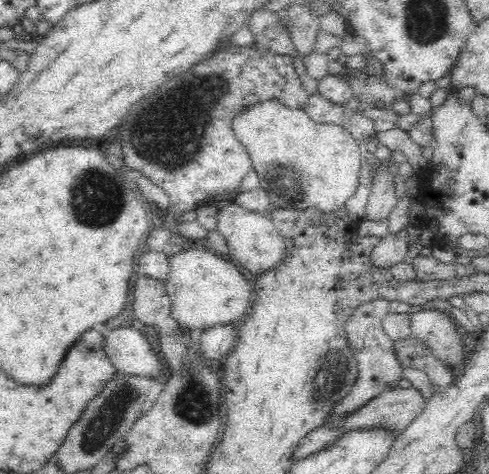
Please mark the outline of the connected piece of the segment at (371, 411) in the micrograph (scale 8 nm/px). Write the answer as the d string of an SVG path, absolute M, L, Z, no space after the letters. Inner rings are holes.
M398 387L392 390L386 390L386 392L380 392L380 394L378 394L376 398L372 398L366 406L362 406L360 410L356 410L356 412L344 416L342 420L337 420L330 412L322 425L336 425L336 427L340 427L340 429L345 431L383 428L384 430L389 430L393 436L397 437L408 428L410 422L414 422L414 420L420 416L424 404L426 404L426 401L424 401L422 394L416 388Z

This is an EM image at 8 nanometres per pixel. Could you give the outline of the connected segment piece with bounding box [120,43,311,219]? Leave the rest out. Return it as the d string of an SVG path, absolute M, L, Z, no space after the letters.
M254 43L249 46L234 46L228 44L225 47L219 48L210 56L205 57L201 62L192 66L189 71L180 74L178 78L166 82L164 86L160 86L160 90L156 90L156 92L150 94L148 98L136 102L136 106L132 106L132 110L122 118L122 124L120 124L120 142L122 142L122 150L124 150L124 152L122 152L122 154L124 154L124 166L130 168L130 177L134 172L140 172L140 175L144 175L153 184L156 184L156 186L164 190L169 200L167 209L173 219L177 218L182 212L204 207L204 202L209 198L216 198L223 193L235 191L236 188L238 189L240 187L240 183L244 179L244 176L248 174L248 171L252 170L253 164L247 148L236 138L232 128L233 119L249 107L259 104L258 102L272 100L272 98L277 100L280 105L288 107L288 109L303 110L311 94L305 90L302 80L299 78L299 68L296 58L292 58L289 55L263 52L263 50L260 50Z

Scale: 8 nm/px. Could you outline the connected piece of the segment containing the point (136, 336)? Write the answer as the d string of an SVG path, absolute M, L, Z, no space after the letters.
M116 328L108 334L104 352L117 372L130 376L156 378L164 374L164 364L146 341L144 334L134 328Z

